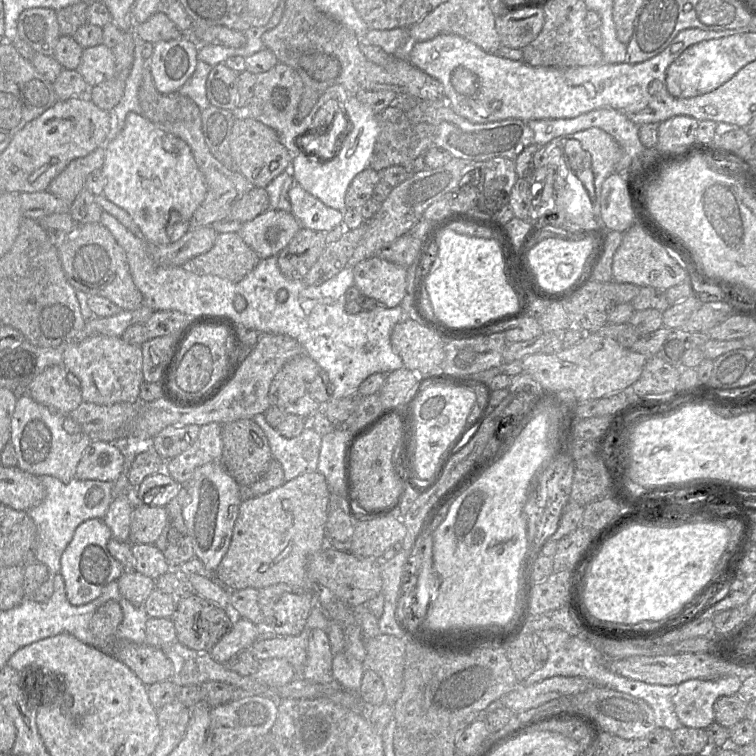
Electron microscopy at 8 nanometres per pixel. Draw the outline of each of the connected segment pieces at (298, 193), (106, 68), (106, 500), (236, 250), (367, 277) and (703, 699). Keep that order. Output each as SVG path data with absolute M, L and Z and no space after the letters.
M299 184L289 189L291 212L302 228L317 232L328 232L343 223L343 212L325 205Z
M104 44L84 49L76 71L89 87L111 79L115 74L115 57L112 50Z
M41 476L37 478L40 479L45 488L45 498L39 505L25 511L37 527L33 560L45 564L48 567L50 576L54 576L60 571L61 556L72 540L77 527L84 521L90 519L103 520L105 517L113 500L113 483L97 480L78 480L75 477L68 483L62 483L59 479L52 476Z
M228 232L218 233L212 248L192 258L189 267L198 274L239 282L260 260L238 233Z
M375 255L353 266L354 285L362 295L393 308L405 296L407 268Z
M743 678L690 679L680 683L673 697L675 713L684 727L705 729L715 721L714 703L722 696L738 693Z

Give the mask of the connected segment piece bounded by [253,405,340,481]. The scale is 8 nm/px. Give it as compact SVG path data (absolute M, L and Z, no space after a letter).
M323 405L322 409L318 409L310 418L304 419L307 421L307 424L302 432L295 437L286 438L266 421L263 413L258 413L253 417L253 421L263 430L268 439L272 458L281 464L285 481L292 480L306 472L317 471L322 435L340 426L334 425L327 418L323 412Z

